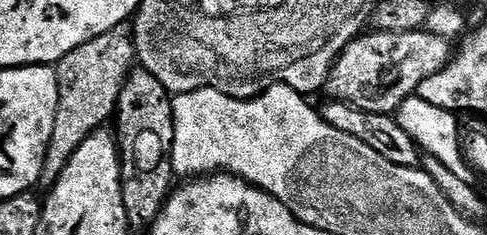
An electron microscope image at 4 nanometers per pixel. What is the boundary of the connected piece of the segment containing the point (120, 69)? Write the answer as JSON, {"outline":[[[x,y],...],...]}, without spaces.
{"outline":[[[123,23],[114,26],[114,30],[106,30],[106,34],[98,34],[82,42],[82,46],[70,50],[70,54],[63,56],[55,65],[58,110],[54,114],[54,130],[44,155],[44,171],[39,182],[41,189],[51,189],[66,168],[66,162],[74,156],[74,150],[86,142],[89,134],[105,127],[113,119],[116,99],[120,97],[122,86],[136,63],[136,46],[132,43],[129,25]]]}

